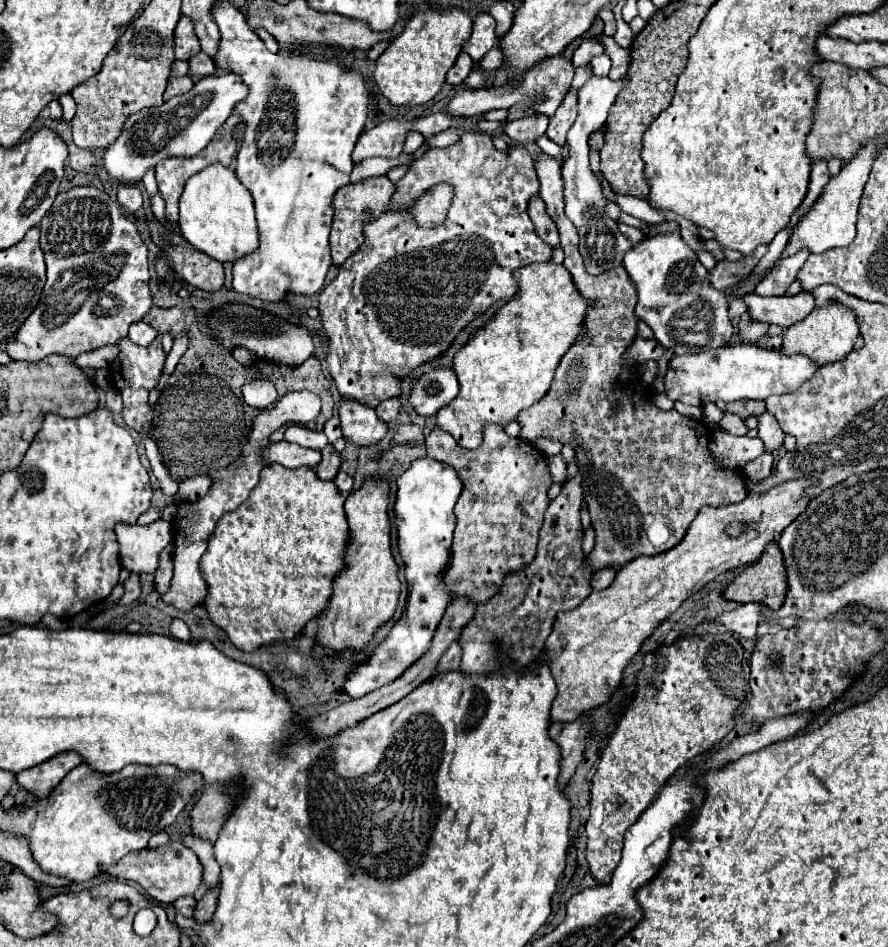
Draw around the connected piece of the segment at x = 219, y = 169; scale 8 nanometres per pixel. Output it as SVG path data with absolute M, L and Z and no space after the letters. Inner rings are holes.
M223 163L205 167L185 183L179 201L179 229L195 249L221 263L235 261L255 251L255 247L259 245L251 191L241 185L241 181L235 177L235 171L231 171Z

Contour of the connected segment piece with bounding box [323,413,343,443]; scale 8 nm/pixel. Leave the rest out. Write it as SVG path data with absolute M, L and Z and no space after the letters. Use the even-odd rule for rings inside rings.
M335 413L327 423L325 423L325 427L323 427L323 431L325 431L325 435L327 435L327 439L329 439L329 443L333 443L335 439L339 439L339 437L343 437L341 435L341 427L339 427L339 415Z

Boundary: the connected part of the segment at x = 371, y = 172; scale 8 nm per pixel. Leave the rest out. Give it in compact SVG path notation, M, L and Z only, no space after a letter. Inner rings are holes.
M401 153L401 157L399 157L399 159L383 159L383 157L363 159L361 163L357 163L357 165L353 167L351 181L353 181L353 183L357 183L357 181L367 179L367 177L385 175L389 169L393 169L393 167L397 167L397 165L403 165L403 163L407 163L409 159L413 159L413 157L409 157L409 155L405 155L405 153Z

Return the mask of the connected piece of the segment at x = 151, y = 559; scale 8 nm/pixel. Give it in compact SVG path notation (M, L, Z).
M155 521L151 525L117 523L115 535L119 541L119 559L129 573L155 573L159 553L173 541L169 521Z

